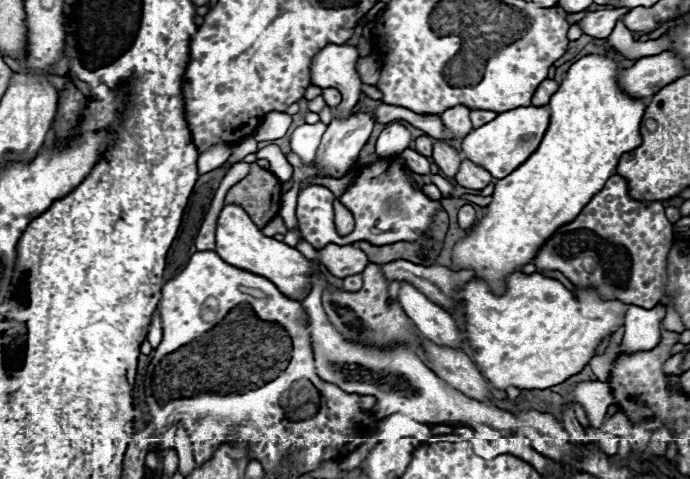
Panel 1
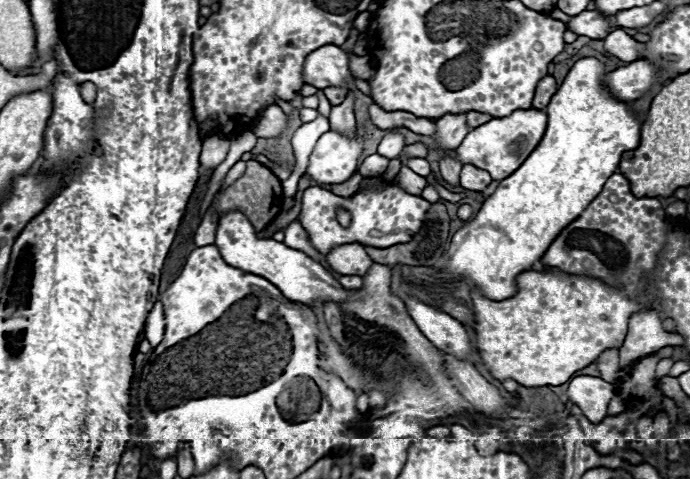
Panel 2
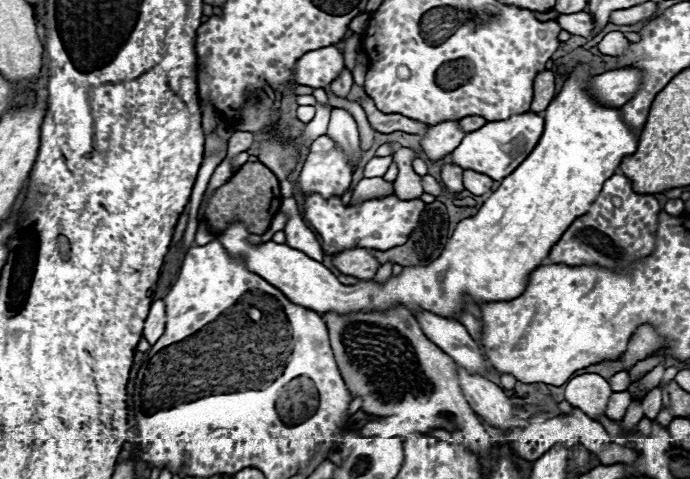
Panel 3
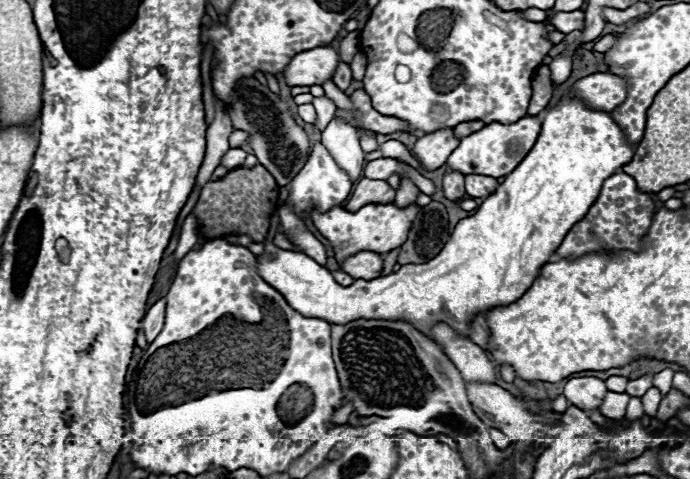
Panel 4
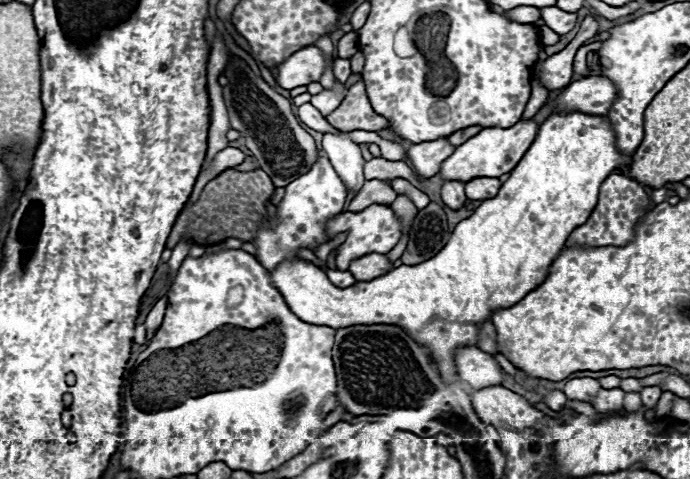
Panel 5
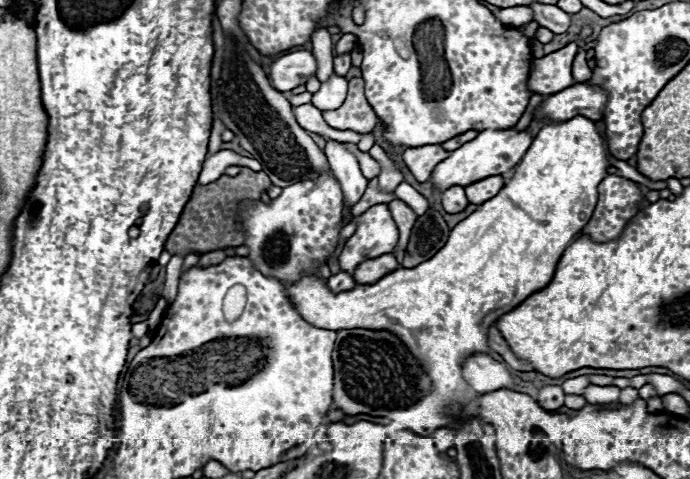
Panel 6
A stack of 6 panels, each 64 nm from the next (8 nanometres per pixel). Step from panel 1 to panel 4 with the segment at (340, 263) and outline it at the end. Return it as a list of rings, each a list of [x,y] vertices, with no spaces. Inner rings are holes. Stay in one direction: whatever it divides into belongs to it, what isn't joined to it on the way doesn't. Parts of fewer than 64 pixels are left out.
[[[358,252],[350,256],[344,264],[342,270],[348,270],[352,278],[378,278],[382,274],[382,256],[376,252]]]

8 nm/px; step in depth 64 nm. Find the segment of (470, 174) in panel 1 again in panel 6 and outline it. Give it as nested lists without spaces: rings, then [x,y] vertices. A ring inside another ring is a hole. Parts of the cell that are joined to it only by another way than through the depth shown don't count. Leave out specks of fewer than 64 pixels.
[[[490,176],[480,182],[474,182],[472,186],[466,186],[466,196],[468,196],[470,204],[482,204],[482,202],[494,198],[502,190],[502,186],[504,186],[502,176]]]

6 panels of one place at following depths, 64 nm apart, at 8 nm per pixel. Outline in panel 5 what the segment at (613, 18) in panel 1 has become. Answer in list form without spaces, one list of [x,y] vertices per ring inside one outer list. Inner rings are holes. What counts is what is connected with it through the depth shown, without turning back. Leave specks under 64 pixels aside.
[[[546,6],[546,8],[540,8],[540,20],[556,34],[566,34],[574,28],[576,14],[568,14],[558,6]]]

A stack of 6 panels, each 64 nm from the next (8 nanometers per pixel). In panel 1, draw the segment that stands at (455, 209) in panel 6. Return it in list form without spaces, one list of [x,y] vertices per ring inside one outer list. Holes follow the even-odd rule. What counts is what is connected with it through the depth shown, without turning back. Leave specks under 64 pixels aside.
[[[438,142],[434,146],[434,162],[442,170],[442,174],[452,180],[458,174],[462,158],[460,158],[460,154],[458,154],[458,150],[454,146],[450,146],[448,142]]]

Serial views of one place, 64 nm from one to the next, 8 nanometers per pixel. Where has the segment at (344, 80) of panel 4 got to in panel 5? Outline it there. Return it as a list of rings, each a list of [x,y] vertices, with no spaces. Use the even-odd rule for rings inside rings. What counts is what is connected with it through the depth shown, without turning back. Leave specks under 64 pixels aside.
[[[336,58],[334,60],[334,76],[338,82],[346,82],[350,76],[350,60],[346,58]]]

